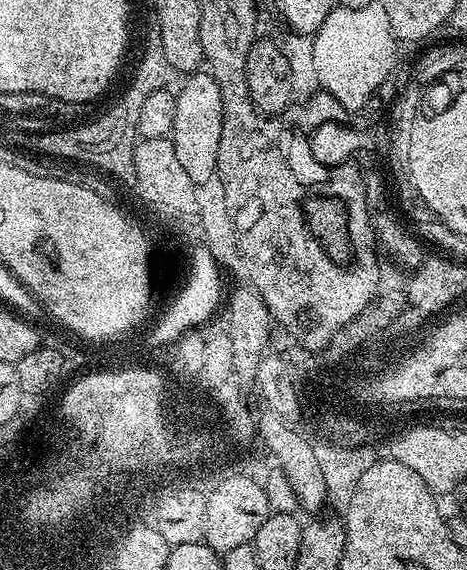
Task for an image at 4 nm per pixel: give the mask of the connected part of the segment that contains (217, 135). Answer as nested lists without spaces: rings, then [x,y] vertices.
[[[206,70],[188,74],[183,88],[175,95],[173,129],[169,136],[177,158],[185,168],[185,177],[196,184],[210,184],[216,178],[217,145],[221,145],[223,98],[217,81]]]

